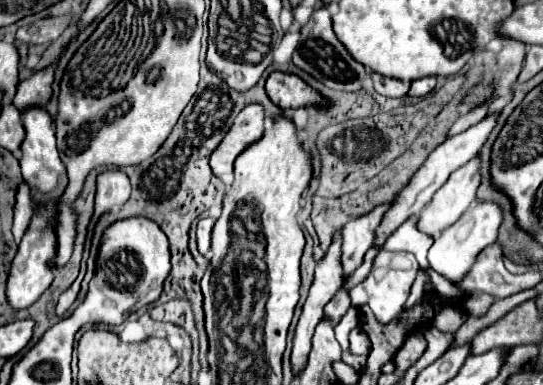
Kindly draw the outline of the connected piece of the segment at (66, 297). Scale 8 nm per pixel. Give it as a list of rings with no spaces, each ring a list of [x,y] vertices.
[[[75,280],[61,296],[59,296],[59,304],[57,304],[57,316],[63,316],[65,310],[69,310],[69,306],[75,302],[77,298],[77,292],[79,292],[79,282],[81,280]]]

